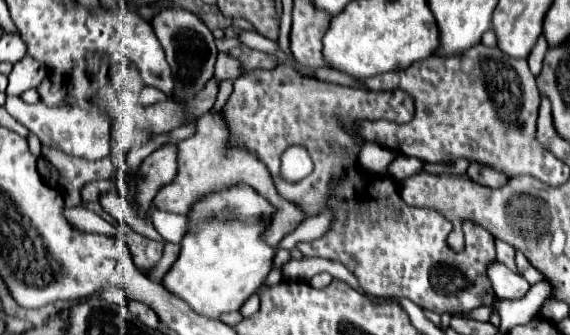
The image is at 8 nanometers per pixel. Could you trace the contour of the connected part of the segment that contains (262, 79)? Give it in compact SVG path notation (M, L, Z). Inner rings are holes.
M277 66L273 70L245 72L233 84L233 94L223 110L233 142L249 148L249 152L267 164L281 196L297 202L311 216L317 216L325 206L335 210L335 218L325 236L315 242L297 244L305 256L339 260L357 276L361 288L371 296L403 296L423 310L437 314L447 312L457 316L493 302L493 288L487 278L487 268L495 262L493 236L479 224L465 222L465 248L455 252L447 244L453 224L437 210L405 206L393 180L365 174L357 166L361 136L355 132L353 140L353 136L341 128L341 120L349 126L353 126L355 120L377 118L409 122L415 112L409 92L363 92L359 88L305 78L291 66ZM293 144L305 146L315 166L313 172L299 182L281 178L281 152ZM333 174L339 176L341 182L335 188L327 188Z

